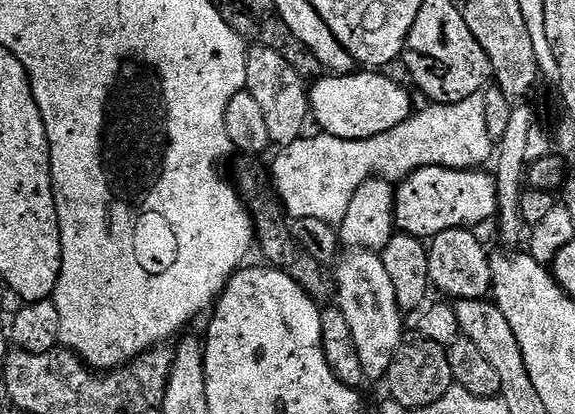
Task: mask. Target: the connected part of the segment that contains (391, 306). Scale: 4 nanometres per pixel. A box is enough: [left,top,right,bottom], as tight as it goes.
[336,250,403,379]

